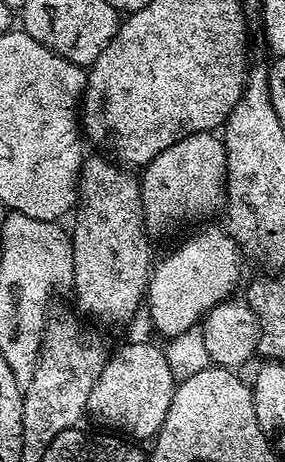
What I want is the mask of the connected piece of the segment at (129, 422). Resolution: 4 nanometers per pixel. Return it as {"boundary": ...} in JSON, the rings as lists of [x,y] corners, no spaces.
{"boundary":[[[136,341],[122,346],[111,354],[106,366],[90,391],[89,416],[110,426],[107,428],[130,436],[133,440],[153,440],[164,426],[170,401],[173,400],[176,378],[165,350],[152,343]]]}

